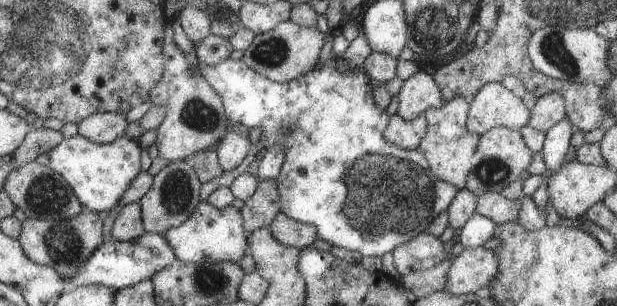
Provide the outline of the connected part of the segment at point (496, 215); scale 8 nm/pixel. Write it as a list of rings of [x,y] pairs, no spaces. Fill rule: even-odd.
[[[486,192],[476,198],[474,212],[488,218],[496,225],[515,221],[520,210],[517,199],[507,199],[501,194]]]

